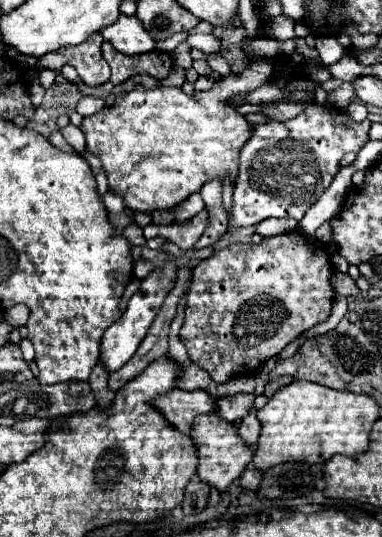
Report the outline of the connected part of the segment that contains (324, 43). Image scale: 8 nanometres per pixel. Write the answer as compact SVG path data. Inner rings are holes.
M318 37L314 43L314 49L320 55L320 61L324 67L338 63L344 57L344 47L334 37Z

